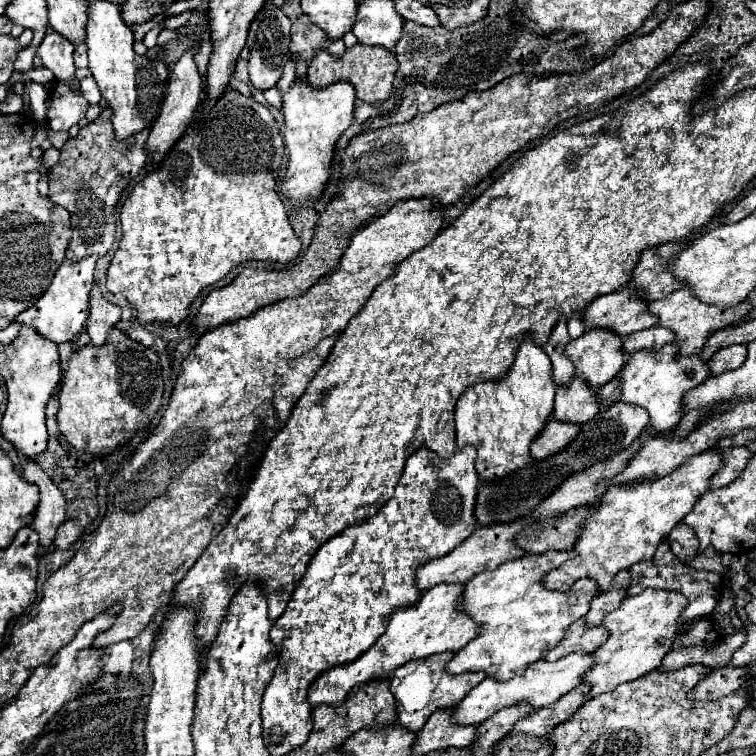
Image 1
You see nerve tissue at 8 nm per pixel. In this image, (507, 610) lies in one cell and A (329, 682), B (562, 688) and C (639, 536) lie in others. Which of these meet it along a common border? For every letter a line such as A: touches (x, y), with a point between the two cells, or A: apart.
A: touches (471, 617)
B: touches (515, 674)
C: touches (574, 583)

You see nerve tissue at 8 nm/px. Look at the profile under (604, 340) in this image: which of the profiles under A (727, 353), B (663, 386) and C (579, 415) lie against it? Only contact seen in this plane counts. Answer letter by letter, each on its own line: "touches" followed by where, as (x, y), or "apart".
A: apart
B: touches (622, 366)
C: touches (586, 381)

